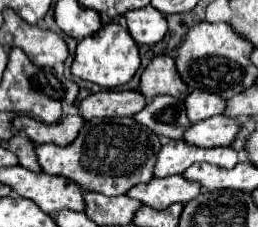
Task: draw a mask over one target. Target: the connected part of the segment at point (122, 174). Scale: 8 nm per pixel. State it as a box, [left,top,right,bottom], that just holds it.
[36,117,160,197]

